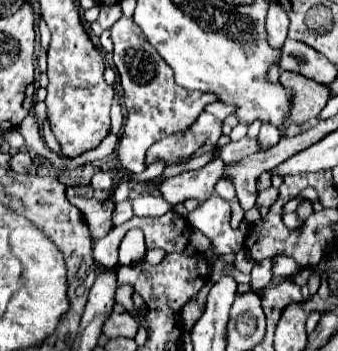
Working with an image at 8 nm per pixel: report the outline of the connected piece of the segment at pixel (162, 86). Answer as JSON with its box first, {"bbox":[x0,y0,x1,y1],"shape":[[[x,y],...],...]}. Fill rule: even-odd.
{"bbox":[111,17,217,175],"shape":[[[121,17],[111,27],[111,39],[113,39],[113,63],[119,71],[119,79],[123,87],[123,103],[127,109],[123,135],[119,139],[117,159],[129,173],[139,175],[145,169],[147,149],[155,141],[167,135],[185,131],[191,123],[195,123],[195,119],[205,109],[205,105],[217,101],[217,95],[203,93],[203,91],[187,91],[179,87],[173,81],[171,67],[145,39],[143,31],[137,27],[133,19]]]}

